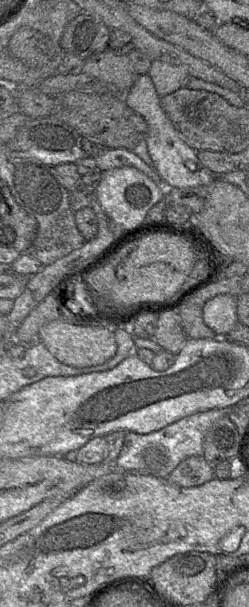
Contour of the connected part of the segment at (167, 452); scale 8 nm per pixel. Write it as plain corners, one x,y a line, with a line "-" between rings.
211,409
194,413
173,422
160,430
148,434
125,431
122,449
116,459
117,466
126,472
167,479
183,460
191,456
202,456
203,440
210,427
220,418
228,416
230,410

